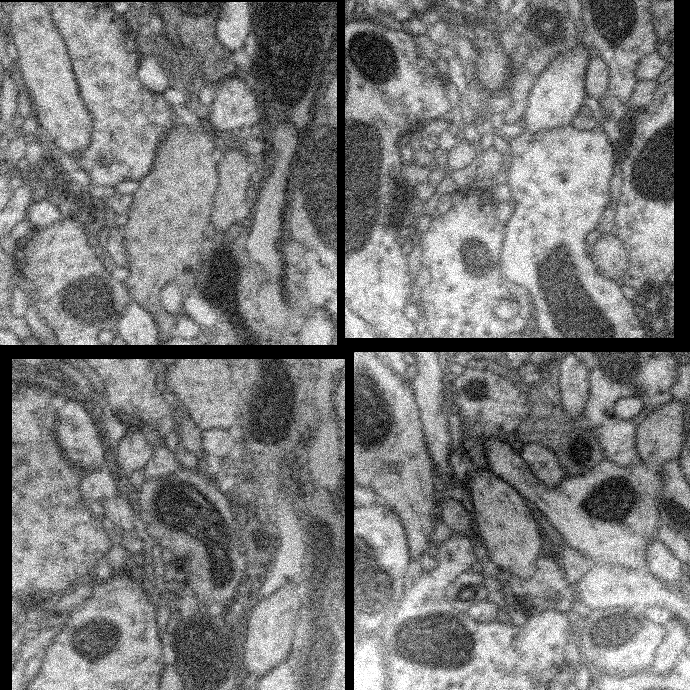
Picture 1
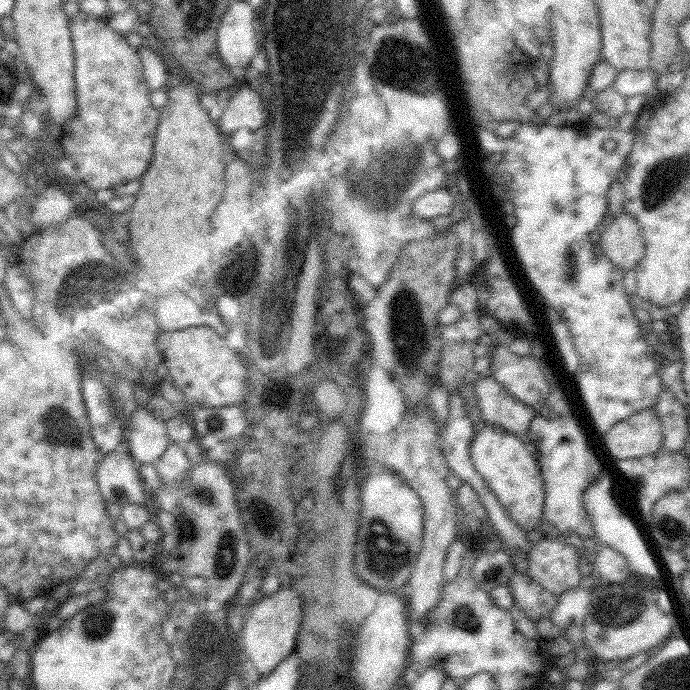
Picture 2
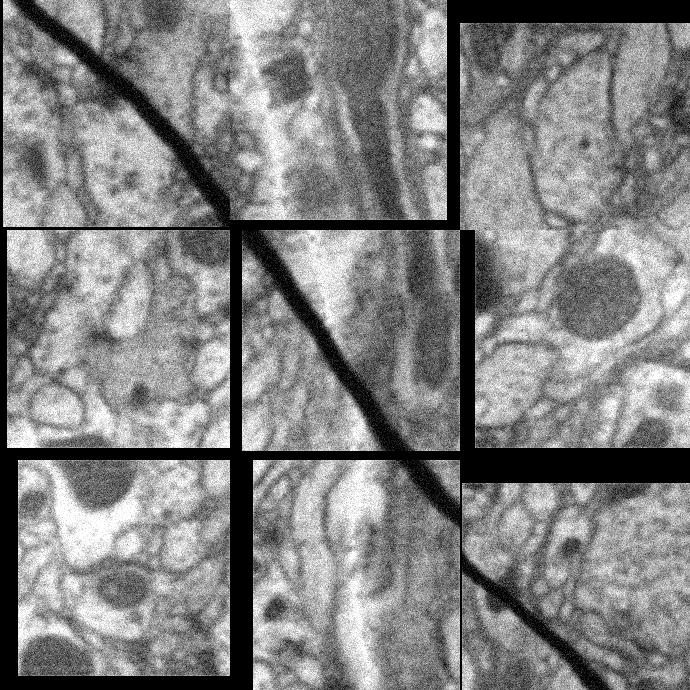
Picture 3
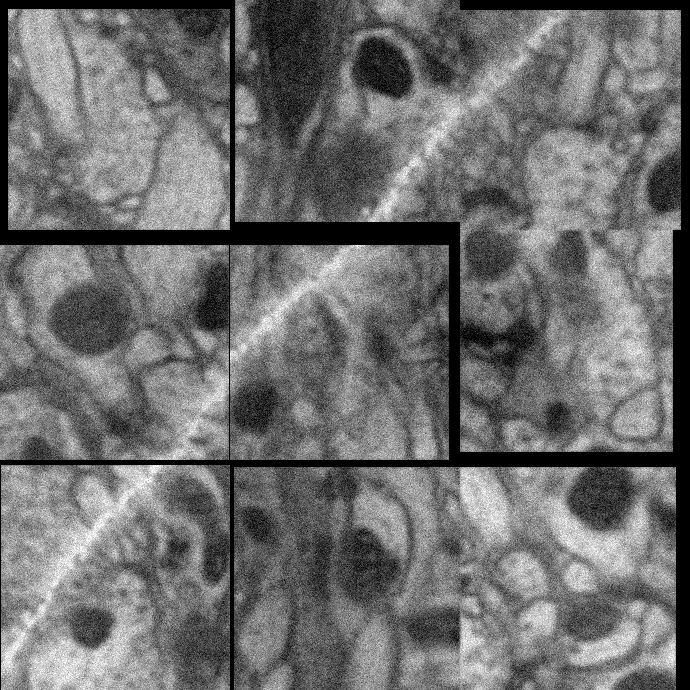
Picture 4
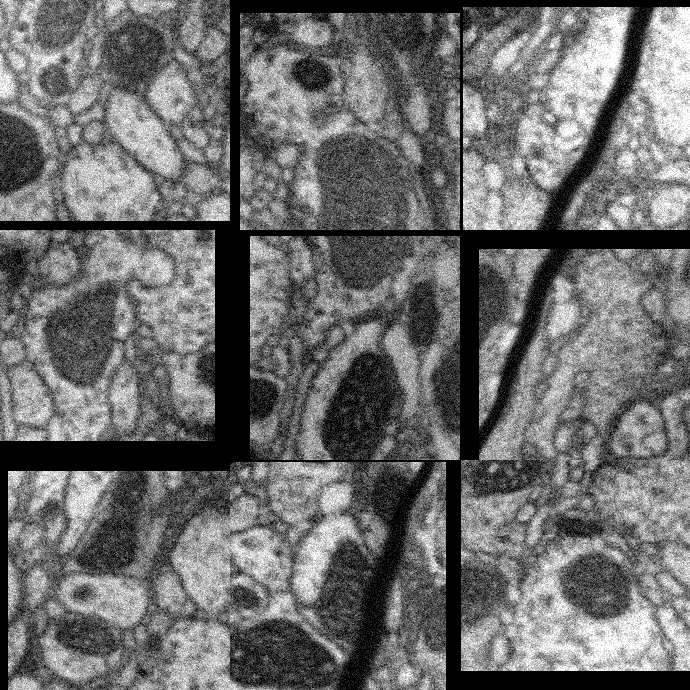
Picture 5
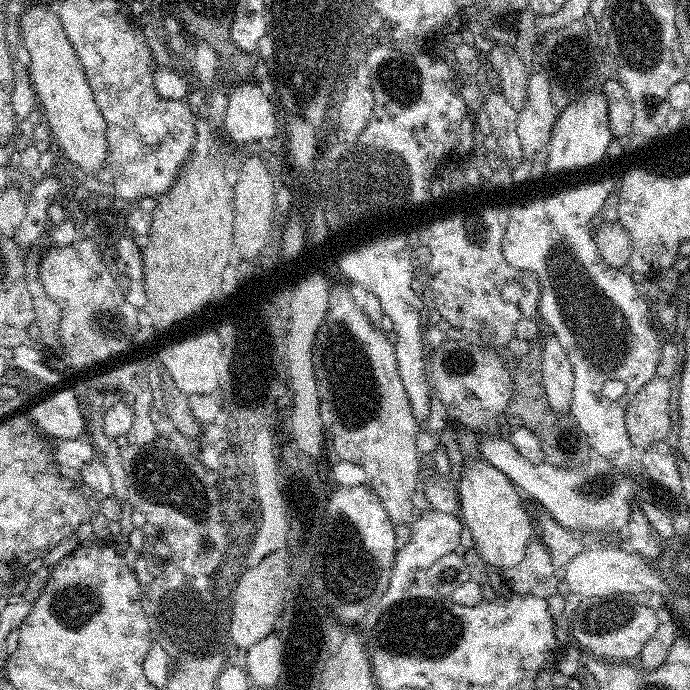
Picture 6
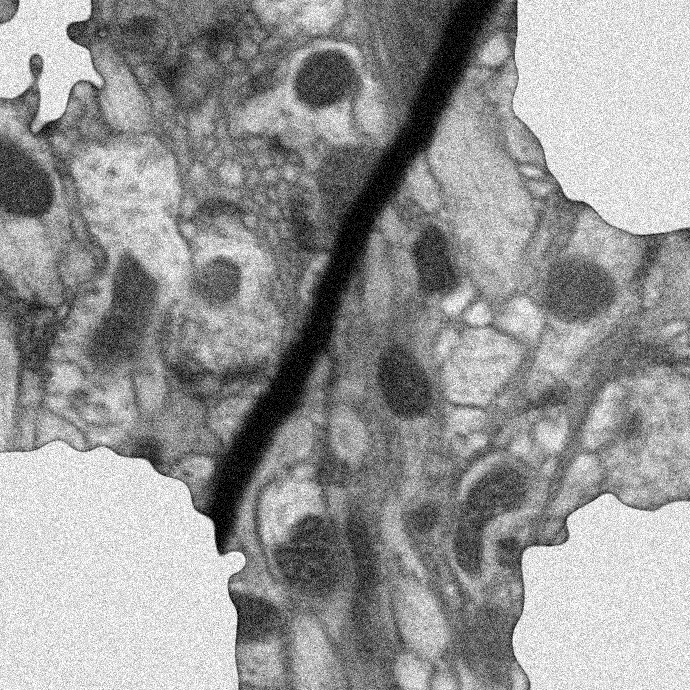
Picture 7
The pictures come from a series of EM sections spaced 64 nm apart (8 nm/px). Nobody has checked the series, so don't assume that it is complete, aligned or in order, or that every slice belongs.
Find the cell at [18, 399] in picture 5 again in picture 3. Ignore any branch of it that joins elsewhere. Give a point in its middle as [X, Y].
[56, 406]

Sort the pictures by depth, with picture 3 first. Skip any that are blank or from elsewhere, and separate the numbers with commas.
3, 2, 4, 7, 1, 6, 5

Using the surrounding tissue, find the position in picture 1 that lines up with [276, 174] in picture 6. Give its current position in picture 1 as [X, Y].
[258, 154]

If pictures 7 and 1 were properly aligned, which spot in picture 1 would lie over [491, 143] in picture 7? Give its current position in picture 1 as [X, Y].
[158, 162]

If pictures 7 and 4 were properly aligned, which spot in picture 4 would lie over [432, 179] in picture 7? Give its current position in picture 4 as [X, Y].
[224, 214]

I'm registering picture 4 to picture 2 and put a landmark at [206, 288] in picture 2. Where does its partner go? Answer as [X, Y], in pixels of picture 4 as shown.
[181, 322]

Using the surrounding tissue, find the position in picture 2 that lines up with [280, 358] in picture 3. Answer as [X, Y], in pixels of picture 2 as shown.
[464, 375]

